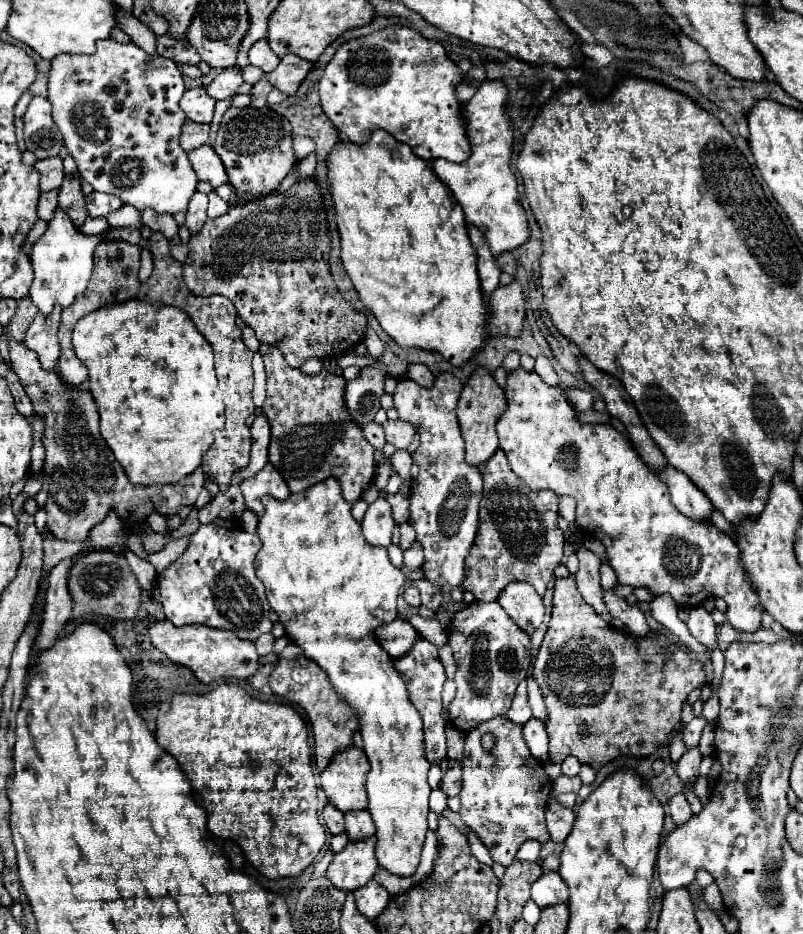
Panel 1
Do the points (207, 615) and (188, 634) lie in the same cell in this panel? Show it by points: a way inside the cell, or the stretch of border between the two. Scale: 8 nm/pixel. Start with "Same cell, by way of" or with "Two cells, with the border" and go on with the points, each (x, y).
Two cells, with the border (163, 618), (171, 621), (178, 627), (189, 624), (206, 625), (206, 627), (231, 631), (238, 639), (254, 642)

